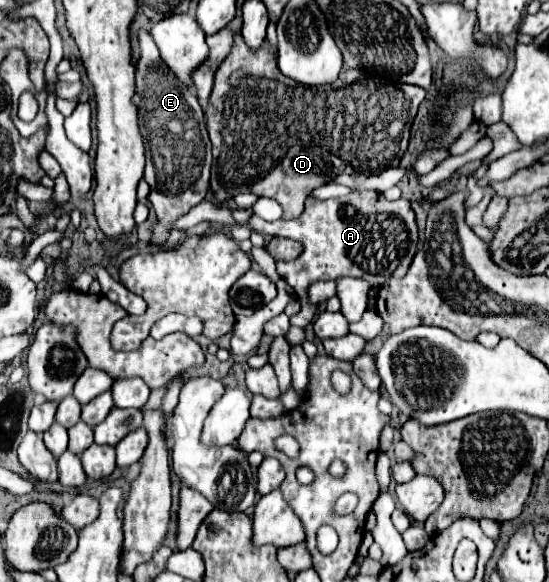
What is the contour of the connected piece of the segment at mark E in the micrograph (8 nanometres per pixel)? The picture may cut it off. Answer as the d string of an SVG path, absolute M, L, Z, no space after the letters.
M140 31L140 61L136 71L136 97L140 131L146 137L146 171L144 179L150 185L148 201L158 215L152 241L156 245L168 239L170 223L180 215L188 213L198 205L208 191L212 145L208 139L204 111L196 95L170 73L166 63L160 59L158 47L152 43L148 31Z

